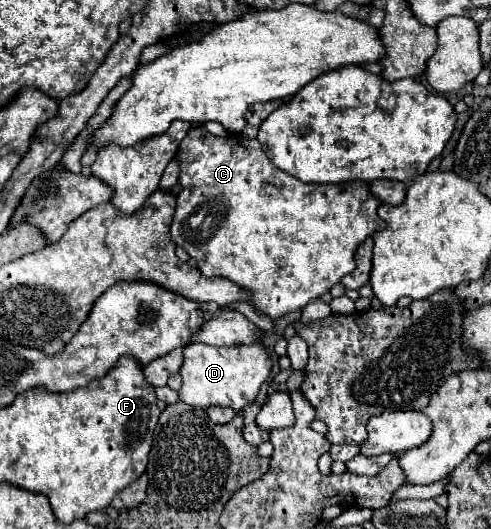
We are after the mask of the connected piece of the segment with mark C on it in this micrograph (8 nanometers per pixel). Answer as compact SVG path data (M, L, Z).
M189 129L187 137L181 141L177 153L175 153L175 161L179 161L179 195L177 195L177 211L175 211L175 219L171 223L171 237L175 241L175 245L183 247L191 259L197 261L197 267L201 269L201 273L205 277L225 277L233 283L237 283L239 287L247 289L251 293L249 303L263 315L267 315L269 319L281 319L287 313L299 311L303 309L309 301L319 299L323 293L327 293L333 285L337 285L345 275L349 275L355 269L355 259L353 253L357 249L357 245L361 245L369 235L373 235L379 227L383 227L385 223L379 221L377 217L377 207L379 201L377 197L371 195L369 191L369 183L365 181L353 181L351 183L339 183L339 185L321 185L321 183L301 183L299 179L287 175L285 171L277 169L271 159L267 157L267 153L263 151L261 143L257 139L245 139L239 133L233 133L229 137L215 137L211 135L207 129Z

